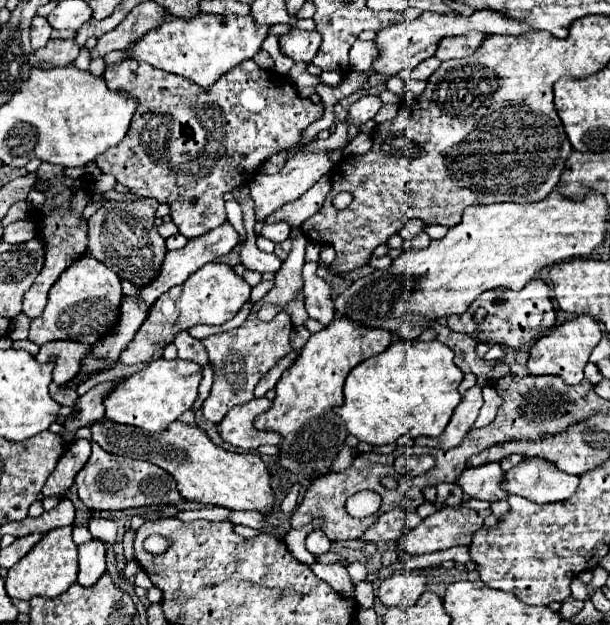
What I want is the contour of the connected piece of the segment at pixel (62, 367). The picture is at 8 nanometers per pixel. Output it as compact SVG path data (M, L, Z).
M50 341L40 347L36 361L54 361L54 383L60 387L70 385L82 371L82 361L90 355L90 345L78 341Z

